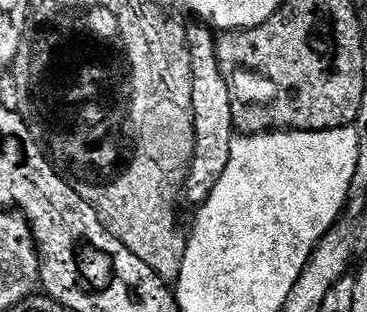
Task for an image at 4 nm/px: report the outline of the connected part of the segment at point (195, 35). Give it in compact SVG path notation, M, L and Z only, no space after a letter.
M195 24L186 28L186 43L190 48L192 62L192 114L194 126L193 158L183 184L182 196L193 206L201 206L208 194L224 174L230 160L231 142L234 137L234 119L231 112L231 95L227 83L220 74L219 62L215 54L217 44L215 33L205 25Z

